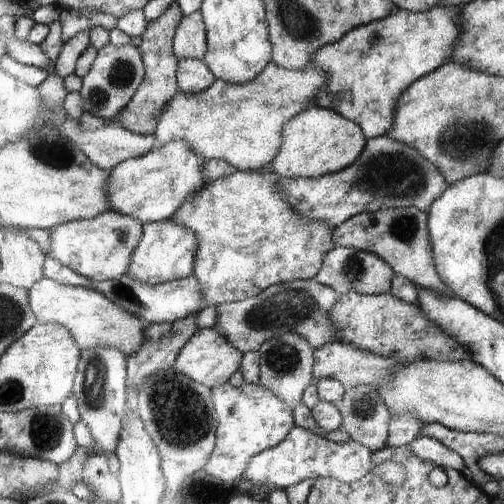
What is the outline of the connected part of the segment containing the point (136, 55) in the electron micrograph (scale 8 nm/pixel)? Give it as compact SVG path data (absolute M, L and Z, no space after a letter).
M109 43L97 51L90 72L83 78L83 84L79 91L82 108L84 112L112 122L132 102L133 95L140 90L144 80L145 64L140 48L130 43L124 46Z

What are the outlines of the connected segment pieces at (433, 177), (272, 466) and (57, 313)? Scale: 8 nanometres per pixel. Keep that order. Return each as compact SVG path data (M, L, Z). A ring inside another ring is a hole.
M377 136L368 138L368 145L362 151L361 156L348 168L334 174L326 174L318 178L283 178L277 173L274 176L278 178L282 194L286 194L286 200L290 201L290 206L296 212L302 213L307 220L320 220L328 224L331 229L340 226L345 220L354 215L360 215L365 212L376 212L388 207L416 207L422 211L429 212L430 207L445 192L448 186L442 173L426 160L422 153L402 141L392 140L389 136Z
M294 426L280 444L254 456L254 464L250 464L250 472L246 472L246 478L252 484L271 484L282 490L311 477L330 477L344 484L352 484L373 470L372 456L370 449L358 441L336 443L309 429Z
M42 277L29 288L29 301L38 321L61 324L64 328L69 328L81 350L116 346L118 350L126 352L130 359L142 344L145 327L142 318L125 311L95 290L65 285Z

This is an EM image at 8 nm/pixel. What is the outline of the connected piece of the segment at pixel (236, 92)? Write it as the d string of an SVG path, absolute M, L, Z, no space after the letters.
M270 62L250 83L230 84L216 80L208 91L196 96L179 91L166 104L154 135L160 146L173 140L184 140L198 156L226 160L238 171L270 168L281 152L282 128L298 112L313 104L324 80L324 72L316 68L306 66L300 70L288 70Z

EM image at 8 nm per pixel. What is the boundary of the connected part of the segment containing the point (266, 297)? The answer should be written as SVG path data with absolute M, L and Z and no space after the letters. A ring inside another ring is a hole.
M315 278L273 285L265 288L260 295L217 306L218 316L215 327L243 354L248 351L258 351L262 343L292 332L304 337L316 350L339 340L338 327L332 317L338 296L335 289Z

